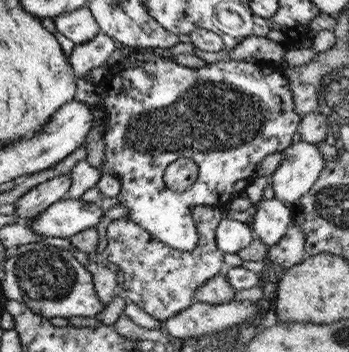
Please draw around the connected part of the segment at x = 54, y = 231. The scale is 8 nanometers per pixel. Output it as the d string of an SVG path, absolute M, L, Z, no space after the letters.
M61 199L39 213L29 228L46 237L69 238L83 229L95 227L101 218L101 207L81 199Z

